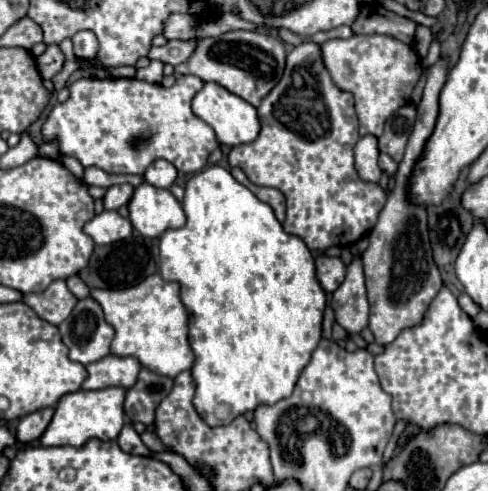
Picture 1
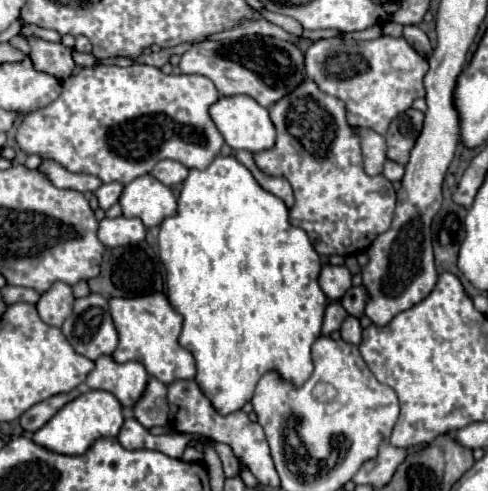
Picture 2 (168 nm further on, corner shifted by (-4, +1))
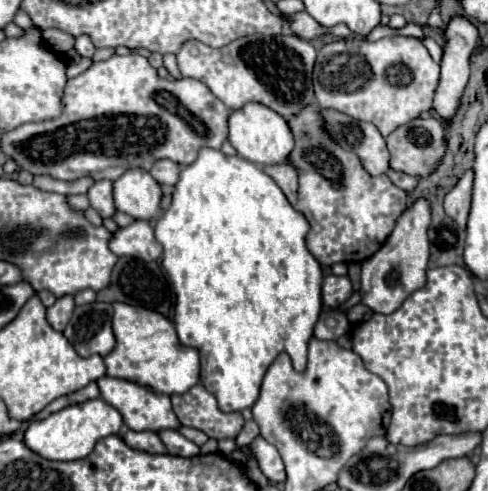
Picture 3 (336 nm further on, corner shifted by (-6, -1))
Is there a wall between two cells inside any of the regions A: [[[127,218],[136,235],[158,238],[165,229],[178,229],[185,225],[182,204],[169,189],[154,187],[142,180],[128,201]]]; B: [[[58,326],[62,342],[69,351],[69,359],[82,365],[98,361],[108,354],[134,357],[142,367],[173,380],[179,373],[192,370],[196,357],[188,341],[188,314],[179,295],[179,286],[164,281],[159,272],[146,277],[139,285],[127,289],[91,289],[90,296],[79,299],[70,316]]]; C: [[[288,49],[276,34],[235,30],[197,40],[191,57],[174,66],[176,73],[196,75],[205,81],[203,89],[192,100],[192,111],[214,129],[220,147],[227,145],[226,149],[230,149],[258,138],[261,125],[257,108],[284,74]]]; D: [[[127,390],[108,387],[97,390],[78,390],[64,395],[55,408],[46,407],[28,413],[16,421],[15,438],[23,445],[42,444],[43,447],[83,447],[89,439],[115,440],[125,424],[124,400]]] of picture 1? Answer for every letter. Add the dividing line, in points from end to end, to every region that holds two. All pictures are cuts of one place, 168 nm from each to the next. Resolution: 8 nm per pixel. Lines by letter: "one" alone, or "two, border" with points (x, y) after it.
A: one
B: two, border (90, 296), (101, 307), (105, 320), (113, 329), (114, 335), (110, 343), (111, 353)
C: two, border (205, 83), (215, 82), (241, 96), (256, 108)
D: two, border (55, 408), (49, 422), (39, 436), (38, 442)

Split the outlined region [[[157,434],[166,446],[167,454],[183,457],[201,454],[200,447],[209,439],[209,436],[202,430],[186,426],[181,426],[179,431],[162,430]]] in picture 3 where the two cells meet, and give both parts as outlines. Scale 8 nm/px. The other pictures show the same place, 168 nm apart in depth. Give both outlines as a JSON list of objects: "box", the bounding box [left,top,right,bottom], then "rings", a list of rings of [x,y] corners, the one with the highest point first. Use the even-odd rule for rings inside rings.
[{"box":[179,426,209,447],"rings":[[[181,426],[179,428],[179,432],[182,434],[182,436],[188,438],[188,440],[194,442],[194,444],[198,445],[199,447],[202,447],[203,444],[209,439],[209,436],[206,435],[205,432],[198,430],[197,428]]]},{"box":[157,430,201,457],"rings":[[[162,430],[157,432],[158,437],[166,446],[167,454],[174,456],[192,457],[201,454],[200,447],[180,434],[179,431]]]}]

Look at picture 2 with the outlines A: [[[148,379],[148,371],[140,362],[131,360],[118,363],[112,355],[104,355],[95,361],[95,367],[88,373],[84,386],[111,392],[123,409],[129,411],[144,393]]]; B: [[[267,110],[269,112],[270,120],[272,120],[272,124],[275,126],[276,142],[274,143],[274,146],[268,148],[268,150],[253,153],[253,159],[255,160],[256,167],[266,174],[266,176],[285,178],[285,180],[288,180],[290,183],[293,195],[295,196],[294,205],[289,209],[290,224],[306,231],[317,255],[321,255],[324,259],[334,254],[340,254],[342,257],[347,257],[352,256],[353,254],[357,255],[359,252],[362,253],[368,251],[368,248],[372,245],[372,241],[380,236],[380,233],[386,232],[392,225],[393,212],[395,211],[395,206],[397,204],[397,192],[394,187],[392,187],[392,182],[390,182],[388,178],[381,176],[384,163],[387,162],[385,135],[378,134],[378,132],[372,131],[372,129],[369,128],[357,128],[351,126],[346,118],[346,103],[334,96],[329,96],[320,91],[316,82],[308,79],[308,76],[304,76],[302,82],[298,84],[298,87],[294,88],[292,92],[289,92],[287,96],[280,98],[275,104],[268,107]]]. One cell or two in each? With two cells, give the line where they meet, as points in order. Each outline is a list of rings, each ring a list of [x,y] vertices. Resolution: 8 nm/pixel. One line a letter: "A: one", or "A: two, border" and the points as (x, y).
A: one
B: two, border (354, 127), (353, 131), (359, 137), (363, 169), (371, 176), (380, 176)

